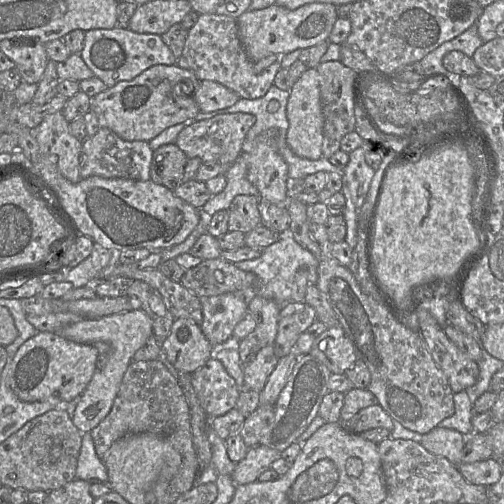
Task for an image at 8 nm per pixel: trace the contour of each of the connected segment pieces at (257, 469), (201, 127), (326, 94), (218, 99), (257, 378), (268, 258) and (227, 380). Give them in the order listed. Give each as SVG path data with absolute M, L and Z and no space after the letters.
M263 445L249 448L245 458L236 463L235 469L231 474L232 480L236 485L258 481L260 474L270 469L271 464L281 458L281 453Z
M235 112L218 114L207 120L190 122L178 134L175 144L188 157L199 158L203 163L231 165L239 158L246 135L255 120L256 118L252 114Z
M340 60L320 62L317 67L319 75L319 89L321 109L324 117L322 156L326 159L340 150L342 138L354 131L357 84L361 75L359 71L354 71L345 66Z
M203 80L198 84L194 100L200 112L213 112L234 105L239 98L236 92L218 82Z
M274 345L262 347L253 361L243 365L245 388L261 392L278 361Z
M282 235L276 242L264 248L259 257L234 263L237 268L255 274L258 279L257 295L272 299L282 305L291 302L292 284L294 276L300 268L307 270L309 284L315 284L318 279L318 261L313 254L298 244L290 235Z
M211 357L196 370L191 381L201 407L210 418L235 408L241 389L216 358Z

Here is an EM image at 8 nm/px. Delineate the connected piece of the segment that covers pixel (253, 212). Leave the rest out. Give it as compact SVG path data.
M237 195L228 209L228 231L247 234L261 224L258 210L260 198L253 195Z

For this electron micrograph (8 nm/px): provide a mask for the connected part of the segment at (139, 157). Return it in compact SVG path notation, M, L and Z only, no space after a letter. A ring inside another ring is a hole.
M101 127L92 137L82 142L80 177L99 176L107 179L123 178L139 181L150 179L153 151L146 141L126 141L108 128Z

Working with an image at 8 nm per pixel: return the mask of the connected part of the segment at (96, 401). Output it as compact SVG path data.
M134 309L98 319L83 319L61 329L58 334L76 343L93 345L96 342L105 342L110 346L107 356L98 355L95 372L86 389L80 395L80 401L72 416L72 422L78 430L81 433L87 433L109 414L123 376L133 361L134 354L153 335L152 320L143 310Z

